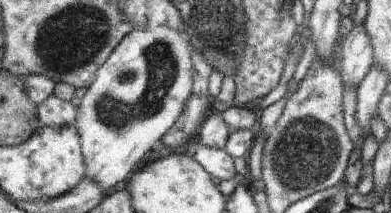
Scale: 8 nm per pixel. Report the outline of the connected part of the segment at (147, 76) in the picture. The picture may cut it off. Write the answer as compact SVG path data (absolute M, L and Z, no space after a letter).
M161 24L152 28L136 28L121 42L110 60L98 71L94 84L87 89L79 105L79 123L75 128L81 136L87 164L87 177L110 193L123 186L124 179L146 159L158 143L171 131L185 113L186 103L193 95L193 46L185 32Z

